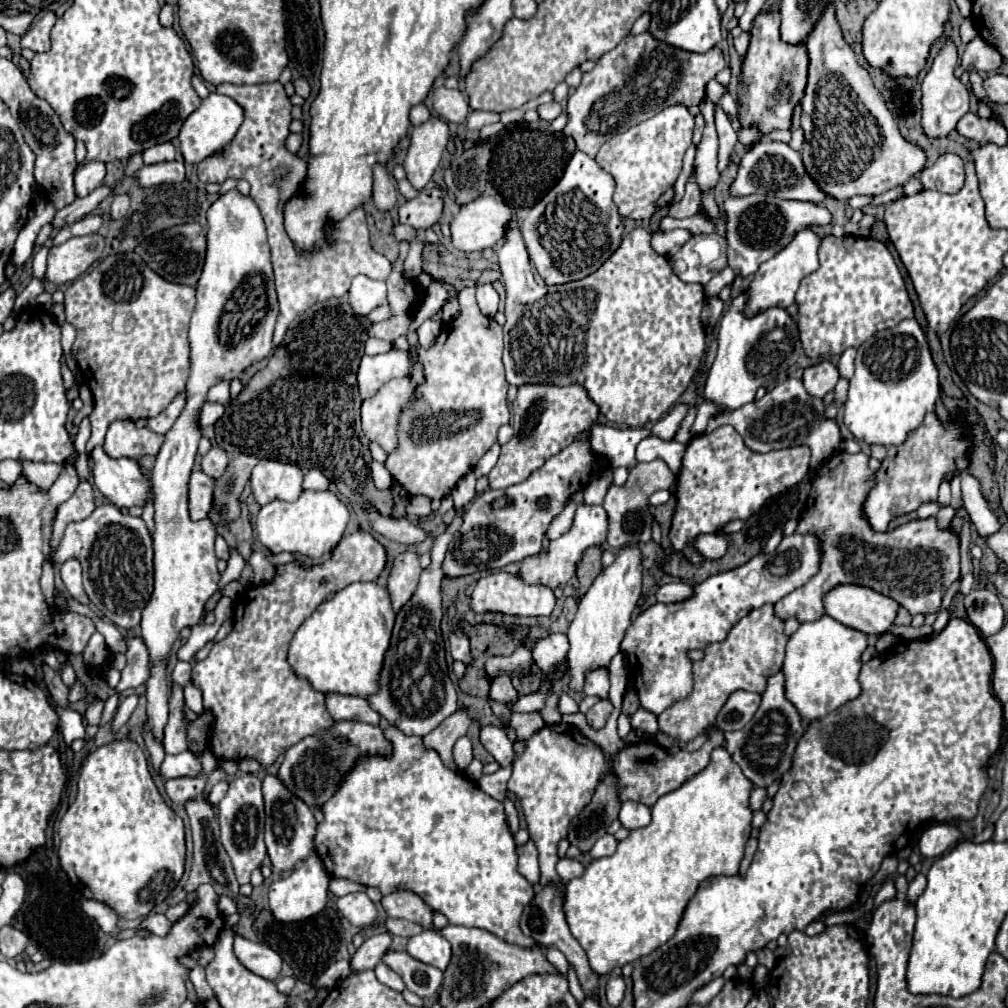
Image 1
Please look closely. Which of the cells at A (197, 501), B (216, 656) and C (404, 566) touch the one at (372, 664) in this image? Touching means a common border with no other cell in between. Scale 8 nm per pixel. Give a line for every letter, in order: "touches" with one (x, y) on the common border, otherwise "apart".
A: apart
B: touches (301, 624)
C: touches (390, 600)

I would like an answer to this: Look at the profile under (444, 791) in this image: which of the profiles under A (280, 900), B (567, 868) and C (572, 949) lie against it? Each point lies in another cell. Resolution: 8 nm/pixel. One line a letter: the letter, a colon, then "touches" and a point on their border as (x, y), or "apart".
A: touches (323, 865)
B: apart
C: touches (519, 922)

